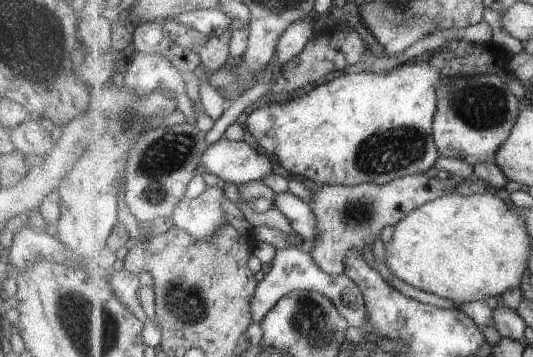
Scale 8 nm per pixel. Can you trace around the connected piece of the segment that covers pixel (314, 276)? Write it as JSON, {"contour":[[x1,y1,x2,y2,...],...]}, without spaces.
{"contour":[[258,226,254,231,256,241,261,241,270,244,274,247,275,254,272,258,271,268,264,278,257,282,255,288,255,296,253,296,253,304,251,304,251,312,253,312,253,324,261,324,261,320,265,318,265,314,269,312,285,294,293,292,293,290,319,292,331,298,336,303,341,314,347,320,350,326,361,328,367,318,369,318,369,310,364,301,363,292,357,283,346,276,330,275,323,272,317,262,313,260,311,253,303,252,300,246,293,246,287,242,287,236,281,230,269,228,269,226]]}

